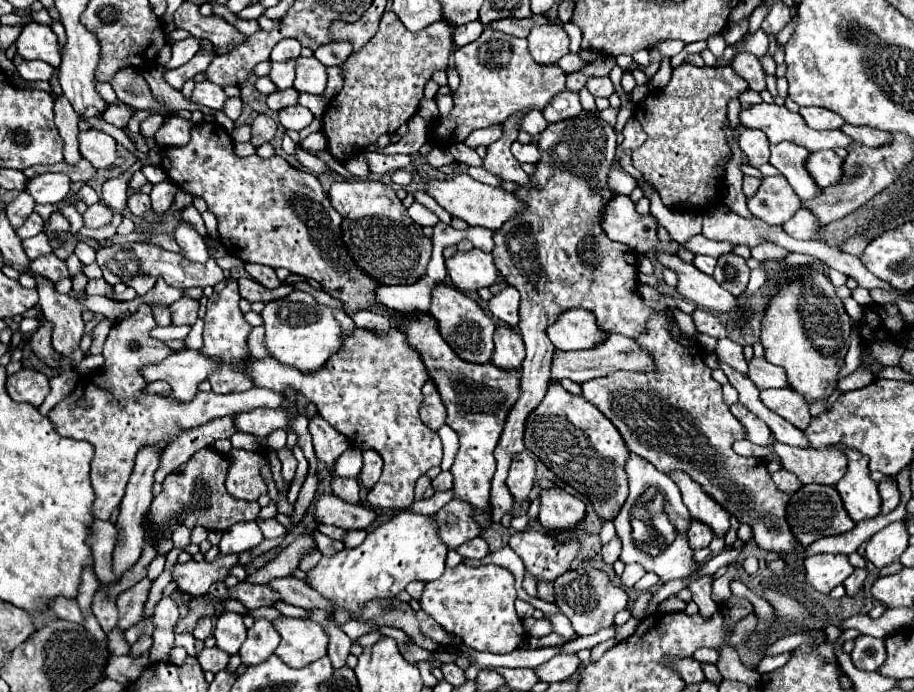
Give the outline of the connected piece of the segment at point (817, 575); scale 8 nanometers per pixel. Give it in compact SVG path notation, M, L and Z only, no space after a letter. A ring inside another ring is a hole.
M819 553L819 555L807 557L803 567L805 567L805 585L825 595L833 587L841 585L853 573L847 555L839 555L839 553L837 555Z

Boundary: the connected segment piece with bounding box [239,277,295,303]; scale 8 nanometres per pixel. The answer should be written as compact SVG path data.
M251 277L239 279L239 293L247 301L263 301L265 303L265 301L273 301L273 299L283 299L285 295L289 295L293 291L295 291L295 287L289 283L281 283L277 289L269 289Z

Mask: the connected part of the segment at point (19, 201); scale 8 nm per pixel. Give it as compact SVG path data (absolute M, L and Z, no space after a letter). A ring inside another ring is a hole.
M23 191L13 203L7 205L7 219L11 223L13 229L19 229L21 225L25 225L27 217L33 213L33 207L35 207L35 201Z

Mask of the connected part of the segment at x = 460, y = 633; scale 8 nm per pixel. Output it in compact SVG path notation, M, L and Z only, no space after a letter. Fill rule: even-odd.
M459 563L447 569L439 579L429 581L419 599L421 609L429 613L447 633L463 639L463 643L477 651L511 653L525 641L523 623L515 611L515 577L499 565L467 567Z

